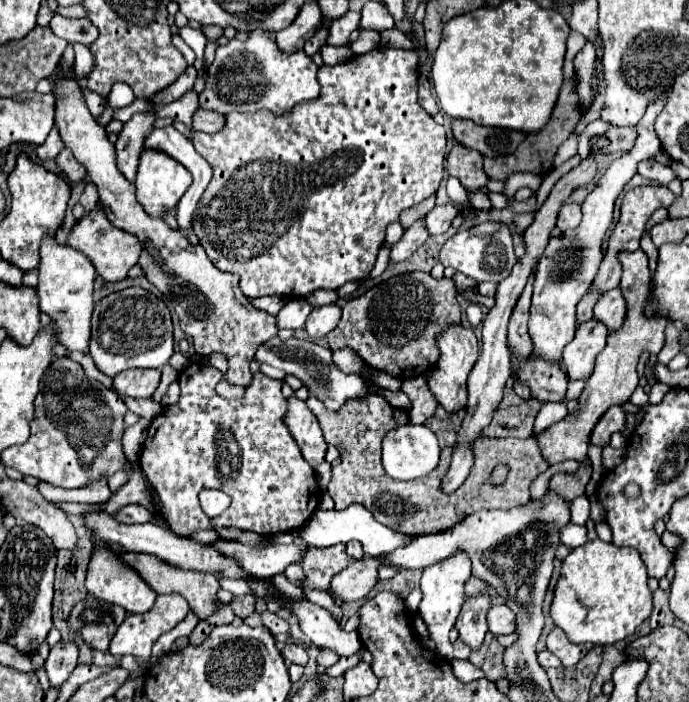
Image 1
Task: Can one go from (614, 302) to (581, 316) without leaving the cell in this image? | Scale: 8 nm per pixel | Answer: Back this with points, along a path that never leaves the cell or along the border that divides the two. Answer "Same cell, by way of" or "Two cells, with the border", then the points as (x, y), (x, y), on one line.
Two cells, with the border (593, 318), (593, 308), (594, 305), (596, 305), (597, 300), (600, 299), (601, 294)

